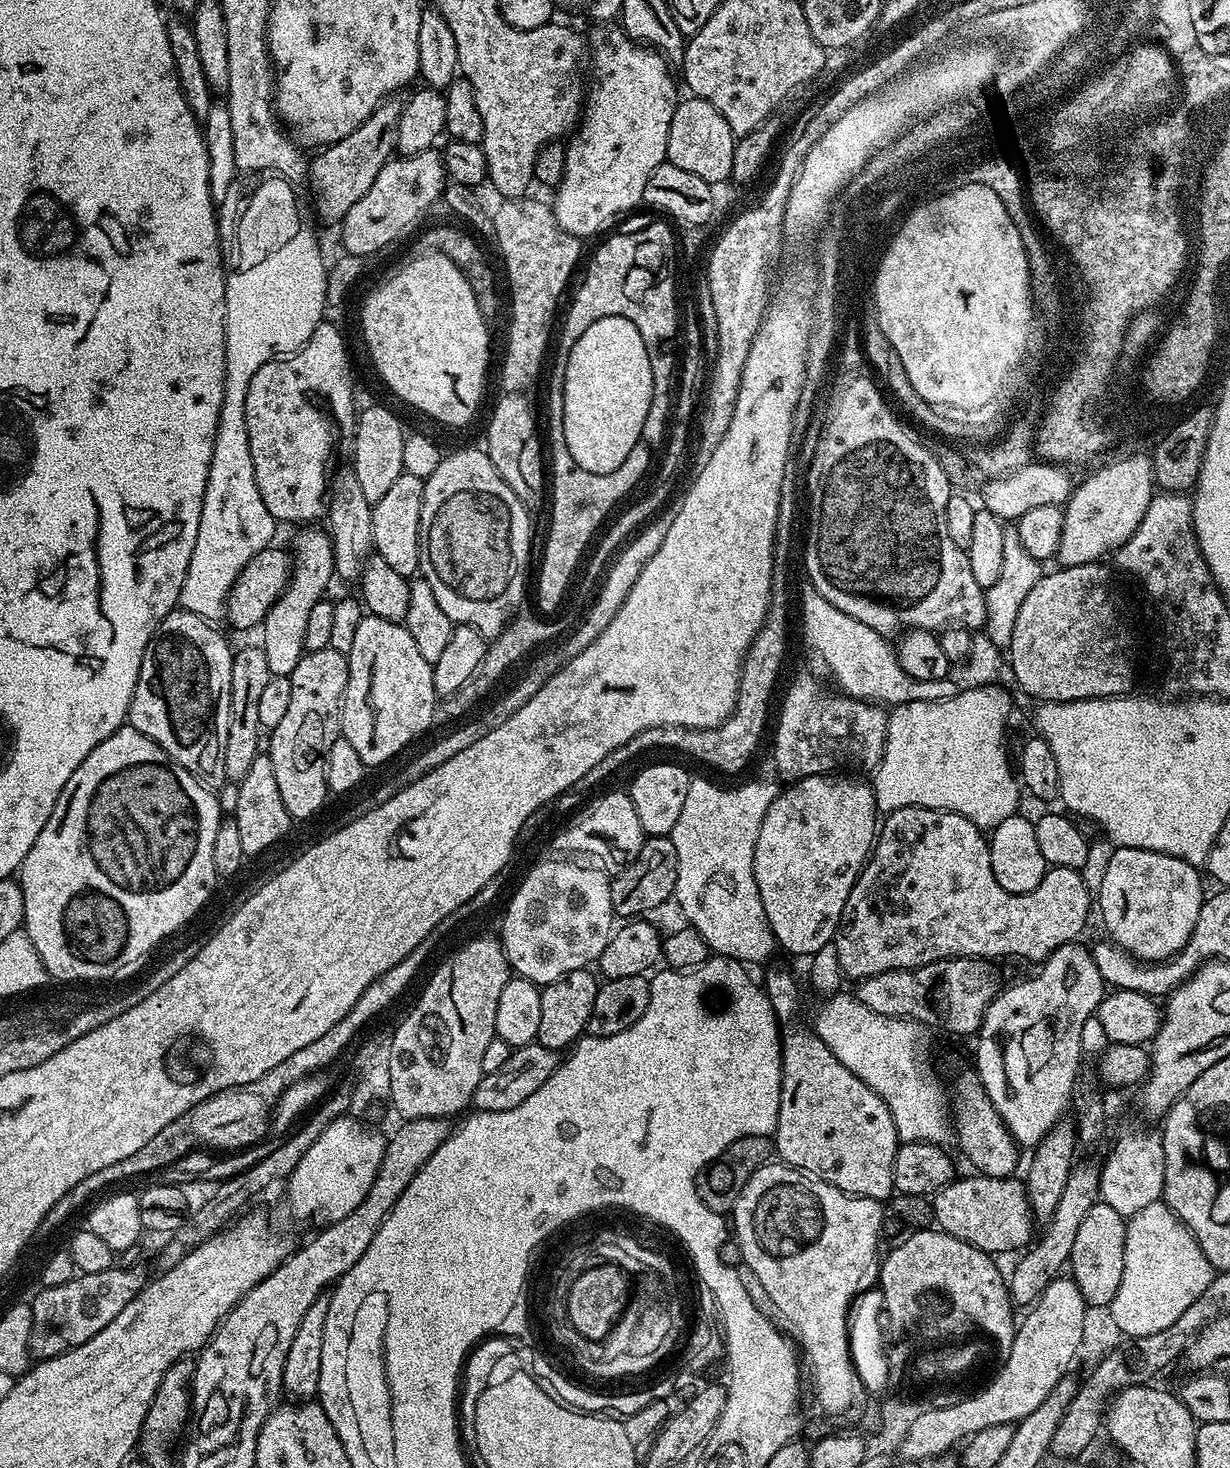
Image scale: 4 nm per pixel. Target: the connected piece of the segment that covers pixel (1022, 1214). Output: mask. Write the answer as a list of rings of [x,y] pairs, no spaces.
[[[961,1175],[959,1178],[953,1178],[941,1192],[937,1192],[931,1197],[932,1218],[935,1227],[989,1254],[1008,1252],[1011,1248],[1020,1248],[1019,1250],[1027,1249],[1034,1240],[1034,1234],[1032,1236],[1034,1217],[1032,1214],[1032,1207],[1028,1204],[1027,1187],[1025,1187],[1021,1181],[1019,1184],[1016,1178],[1012,1176],[971,1175],[972,1176],[964,1177]]]

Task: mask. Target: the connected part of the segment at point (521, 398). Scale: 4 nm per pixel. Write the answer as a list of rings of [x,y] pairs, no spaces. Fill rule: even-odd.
[[[503,393],[492,410],[484,449],[498,470],[499,476],[529,510],[535,510],[546,496],[546,464],[542,462],[544,448],[536,432],[536,420],[532,408],[523,393]]]

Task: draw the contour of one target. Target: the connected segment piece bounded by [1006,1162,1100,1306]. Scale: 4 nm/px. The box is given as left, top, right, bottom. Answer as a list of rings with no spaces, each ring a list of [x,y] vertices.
[[[1073,1163],[1072,1173],[1066,1182],[1066,1190],[1062,1190],[1062,1198],[1055,1208],[1051,1220],[1047,1221],[1044,1234],[1023,1253],[1024,1256],[1012,1268],[1012,1277],[1006,1280],[1006,1287],[1013,1305],[1031,1306],[1040,1299],[1040,1296],[1050,1286],[1050,1282],[1065,1271],[1066,1265],[1072,1259],[1074,1237],[1086,1218],[1086,1210],[1098,1202],[1100,1194],[1100,1164]]]

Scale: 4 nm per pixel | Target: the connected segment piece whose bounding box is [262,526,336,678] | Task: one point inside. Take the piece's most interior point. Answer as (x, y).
(284, 627)

